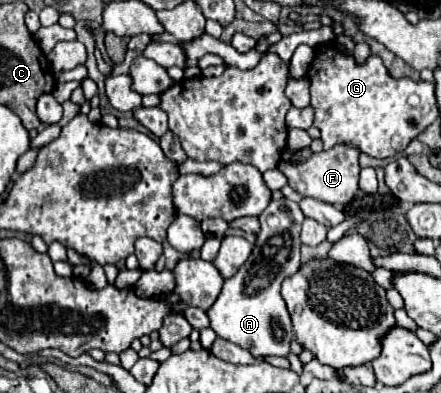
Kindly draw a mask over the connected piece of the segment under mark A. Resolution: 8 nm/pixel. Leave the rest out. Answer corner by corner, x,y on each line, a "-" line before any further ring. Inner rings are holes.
281,198
277,202
269,202
269,206
259,216
261,232
257,236
251,258
239,268
233,278
225,280
219,298
215,300
211,310
207,310
209,324
215,334
249,350
255,358
289,354
289,344
295,334
279,288
283,278
295,274
301,266
299,230
303,218
303,212
291,200

